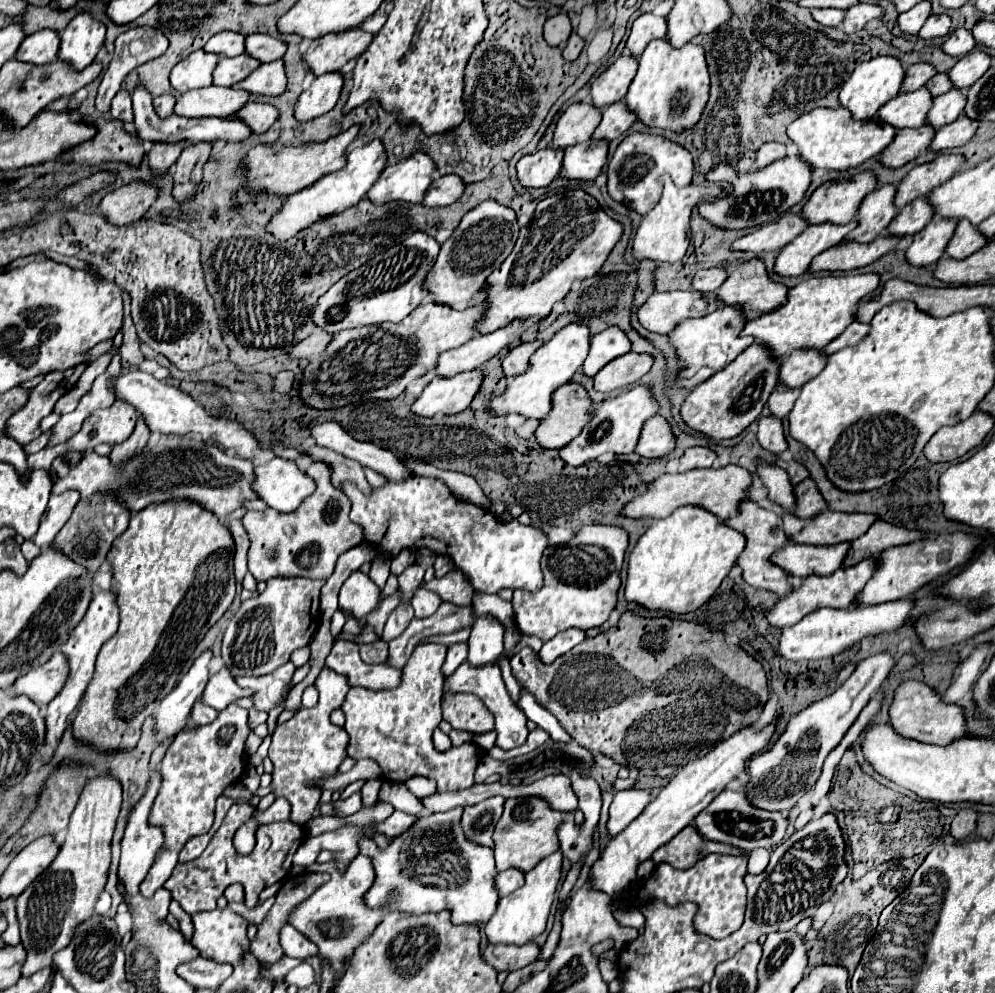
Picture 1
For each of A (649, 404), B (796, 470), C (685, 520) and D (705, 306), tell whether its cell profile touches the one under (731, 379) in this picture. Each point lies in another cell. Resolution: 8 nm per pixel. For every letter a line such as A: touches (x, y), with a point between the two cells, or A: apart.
A: apart
B: apart
C: apart
D: apart

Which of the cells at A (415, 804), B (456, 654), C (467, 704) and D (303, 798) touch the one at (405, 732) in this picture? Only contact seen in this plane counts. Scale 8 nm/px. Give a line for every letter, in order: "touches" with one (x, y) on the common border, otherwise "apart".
A: touches (393, 781)
B: touches (443, 663)
C: touches (440, 704)
D: touches (348, 740)

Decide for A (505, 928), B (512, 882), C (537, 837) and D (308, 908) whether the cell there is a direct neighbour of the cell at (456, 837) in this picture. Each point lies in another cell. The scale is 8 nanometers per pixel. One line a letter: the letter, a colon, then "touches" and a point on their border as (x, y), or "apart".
A: touches (495, 911)
B: touches (496, 886)
C: touches (494, 861)
D: touches (372, 884)

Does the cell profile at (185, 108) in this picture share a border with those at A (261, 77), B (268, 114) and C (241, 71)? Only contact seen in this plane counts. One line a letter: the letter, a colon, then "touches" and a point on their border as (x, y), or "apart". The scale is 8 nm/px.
A: touches (242, 90)
B: touches (241, 107)
C: touches (222, 85)

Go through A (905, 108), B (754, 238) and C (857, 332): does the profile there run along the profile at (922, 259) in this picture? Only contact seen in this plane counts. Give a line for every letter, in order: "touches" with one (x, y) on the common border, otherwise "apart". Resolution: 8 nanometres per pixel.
A: apart
B: apart
C: apart

